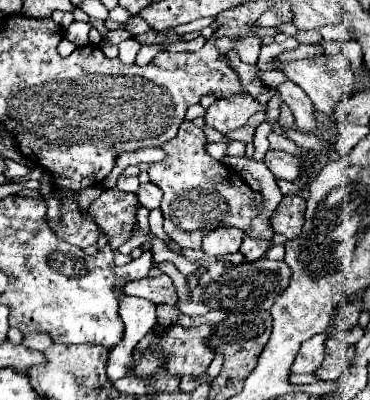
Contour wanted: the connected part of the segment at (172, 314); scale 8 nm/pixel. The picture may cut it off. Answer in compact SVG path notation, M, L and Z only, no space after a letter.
M156 305L156 319L160 323L160 327L172 327L176 323L176 319L180 317L180 311L174 305Z

